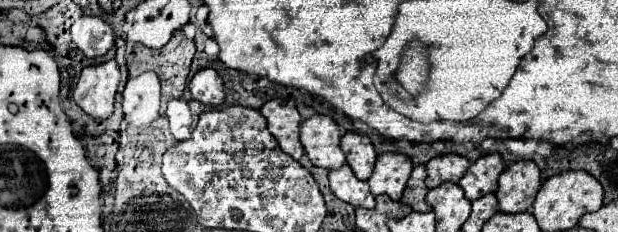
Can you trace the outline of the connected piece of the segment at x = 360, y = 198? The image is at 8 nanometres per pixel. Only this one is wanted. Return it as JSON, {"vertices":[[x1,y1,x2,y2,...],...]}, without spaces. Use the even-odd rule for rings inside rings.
{"vertices":[[348,165,330,171,330,189,340,201,346,201,354,207,374,209,374,195,370,193,368,183,360,181]]}

